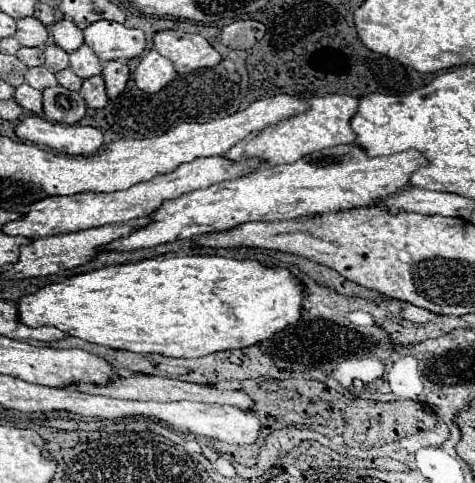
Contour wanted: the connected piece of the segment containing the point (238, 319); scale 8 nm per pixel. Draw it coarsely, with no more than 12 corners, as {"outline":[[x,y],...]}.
{"outline":[[257,260],[107,266],[19,322],[173,358],[259,344],[303,286]]}

